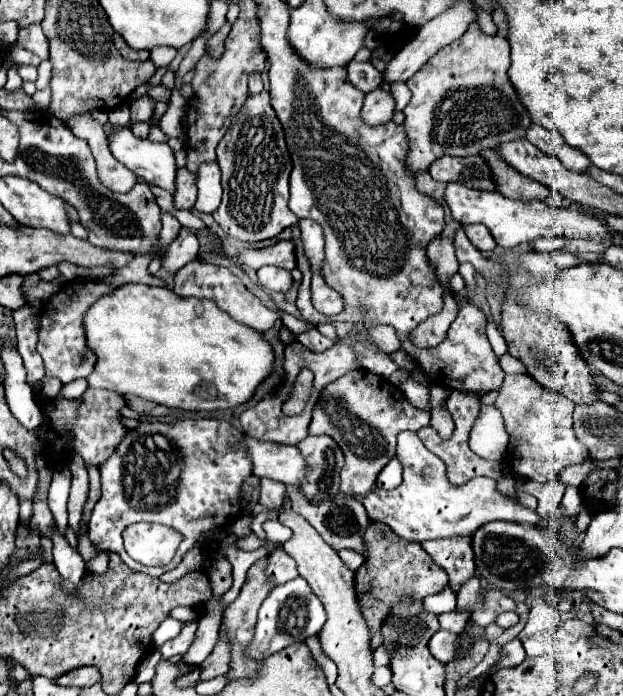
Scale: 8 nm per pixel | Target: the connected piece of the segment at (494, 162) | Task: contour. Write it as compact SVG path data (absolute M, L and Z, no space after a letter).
M485 149L481 153L481 157L485 159L485 163L491 167L491 175L495 181L495 189L511 199L539 199L545 201L549 197L549 189L547 185L539 185L537 181L519 175L519 171L515 171L513 167L509 167L497 153L495 149Z

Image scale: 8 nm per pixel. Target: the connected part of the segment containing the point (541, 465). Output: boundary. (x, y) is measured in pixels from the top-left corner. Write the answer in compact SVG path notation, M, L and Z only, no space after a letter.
M505 375L503 387L495 401L495 407L505 419L505 427L511 439L519 439L517 447L509 451L509 467L521 479L547 483L557 479L559 471L567 465L577 465L587 455L587 447L577 441L573 433L573 409L575 405L559 393L543 389L527 375Z

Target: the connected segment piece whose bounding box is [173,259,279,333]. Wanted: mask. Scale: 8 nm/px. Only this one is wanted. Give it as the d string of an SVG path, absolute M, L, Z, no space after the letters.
M193 259L189 261L185 267L181 267L175 277L173 277L173 291L181 297L199 297L199 299L211 299L217 303L219 309L223 309L225 313L229 313L235 321L247 323L253 329L265 333L267 329L271 329L275 325L275 321L279 319L279 313L267 309L255 295L251 295L247 291L247 287L227 269L227 267L217 267L217 265L209 265L203 259Z

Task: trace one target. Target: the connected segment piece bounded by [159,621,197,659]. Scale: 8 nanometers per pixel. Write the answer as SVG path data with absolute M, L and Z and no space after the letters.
M195 621L185 623L183 631L181 631L175 639L171 639L171 641L167 641L167 643L163 643L163 645L159 647L161 657L163 657L163 659L171 659L171 657L175 657L175 655L183 655L183 653L189 649L189 645L193 643L195 631L197 631L197 623L195 623Z

